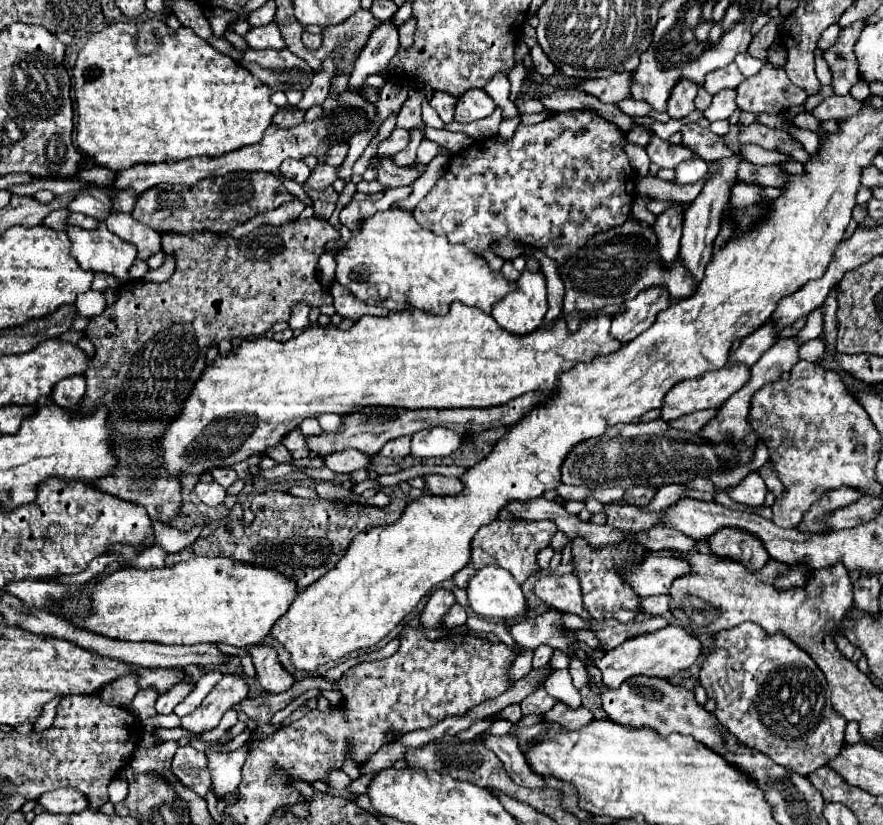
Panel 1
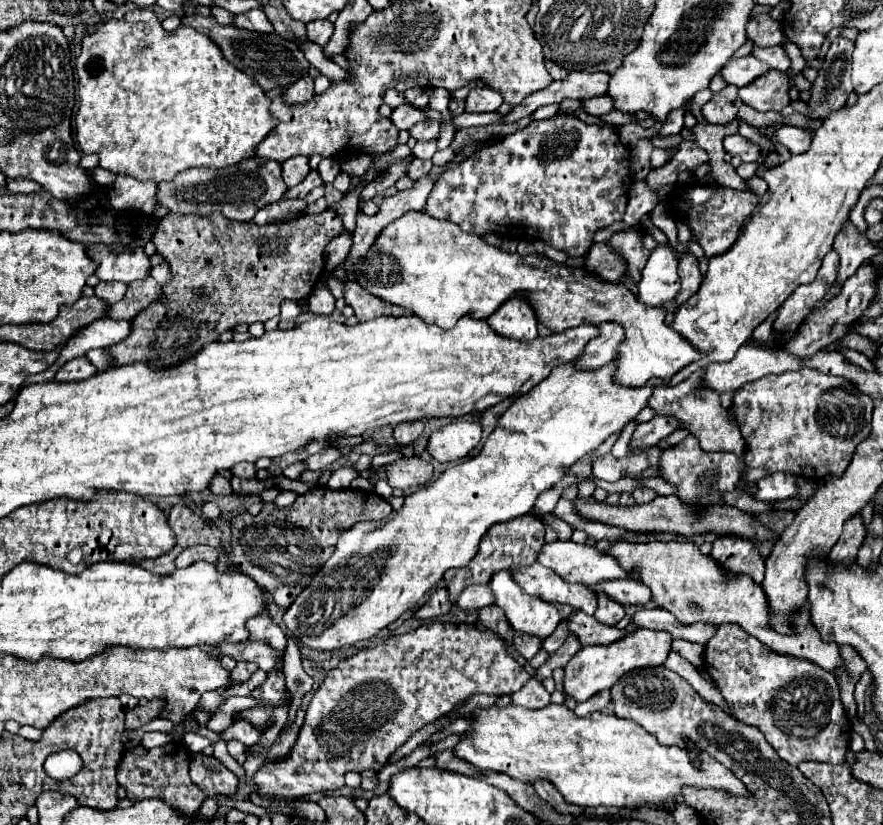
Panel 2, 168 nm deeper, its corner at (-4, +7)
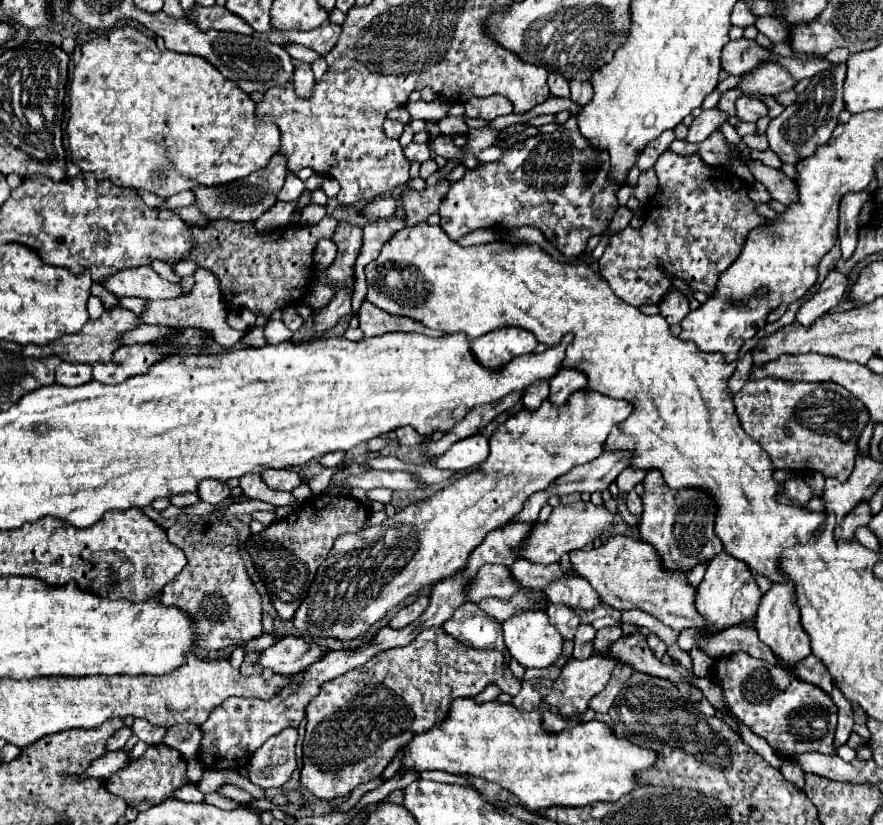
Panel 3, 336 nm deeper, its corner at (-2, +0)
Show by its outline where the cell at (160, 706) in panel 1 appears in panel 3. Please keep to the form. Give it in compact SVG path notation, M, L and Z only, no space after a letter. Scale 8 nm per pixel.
M122 727L118 729L110 739L108 739L108 745L106 745L106 751L120 751L124 747L124 743L128 741L128 737L132 735L132 731L128 727Z

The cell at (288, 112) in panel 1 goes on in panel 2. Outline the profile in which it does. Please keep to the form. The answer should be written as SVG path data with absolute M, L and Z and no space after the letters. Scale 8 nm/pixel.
M310 76L300 78L300 82L296 82L294 86L290 86L284 92L284 102L286 104L306 104L310 98L314 98L314 80Z

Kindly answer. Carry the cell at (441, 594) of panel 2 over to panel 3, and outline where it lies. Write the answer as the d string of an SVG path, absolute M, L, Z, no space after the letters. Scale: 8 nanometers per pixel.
M420 595L412 605L400 609L400 611L388 621L388 625L390 625L392 629L402 629L402 627L410 625L412 621L416 621L416 617L420 617L420 613L424 613L426 607L428 607L428 597L426 597L426 595Z

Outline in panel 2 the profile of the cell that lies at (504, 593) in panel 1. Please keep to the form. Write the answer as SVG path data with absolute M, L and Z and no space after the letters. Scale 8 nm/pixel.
M500 570L492 574L488 586L492 588L494 606L504 610L514 630L538 634L538 638L548 638L562 620L552 604L526 594L522 586L518 586L518 582L512 578L510 570Z

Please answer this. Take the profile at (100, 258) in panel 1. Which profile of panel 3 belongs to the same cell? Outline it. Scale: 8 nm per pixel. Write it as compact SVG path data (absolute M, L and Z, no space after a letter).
M152 267L124 269L104 283L104 287L116 297L142 297L142 299L176 299L184 295L182 285L164 281Z

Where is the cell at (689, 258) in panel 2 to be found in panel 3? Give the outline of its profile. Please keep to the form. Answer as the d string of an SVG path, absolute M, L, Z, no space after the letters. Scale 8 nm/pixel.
M672 289L668 293L668 297L664 297L664 301L658 303L658 309L660 309L660 315L670 323L670 325L678 325L688 313L688 299L678 291L678 289Z

